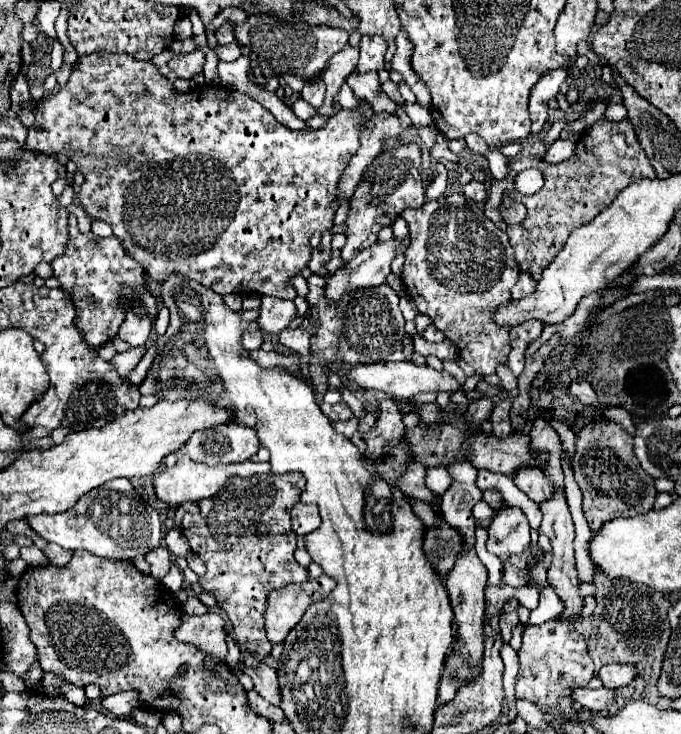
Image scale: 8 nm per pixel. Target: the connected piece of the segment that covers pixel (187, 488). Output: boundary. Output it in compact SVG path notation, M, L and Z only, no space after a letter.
M182 456L172 468L166 468L160 474L156 474L152 478L152 484L154 484L158 500L162 500L172 512L176 512L178 506L184 504L184 502L198 502L198 500L214 496L228 482L228 478L234 476L234 474L238 474L242 478L248 478L252 474L268 474L268 472L270 472L270 464L268 462L254 464L254 462L246 460L246 462L228 464L228 466L206 466L206 464L198 464L198 462L192 462L190 458Z

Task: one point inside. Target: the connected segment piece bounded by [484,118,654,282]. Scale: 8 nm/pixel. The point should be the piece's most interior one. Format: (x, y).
(608, 158)

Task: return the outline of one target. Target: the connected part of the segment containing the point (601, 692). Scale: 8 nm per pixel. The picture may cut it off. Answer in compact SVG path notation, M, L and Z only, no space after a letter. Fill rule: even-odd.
M574 688L572 692L572 698L582 704L584 708L590 708L594 712L600 712L600 710L606 710L606 704L608 700L614 698L614 692L608 690L608 688L598 688L598 690L592 690L592 688Z

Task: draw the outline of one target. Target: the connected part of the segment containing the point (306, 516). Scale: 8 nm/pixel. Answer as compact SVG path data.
M298 502L292 508L292 528L296 534L308 534L318 526L318 506Z

